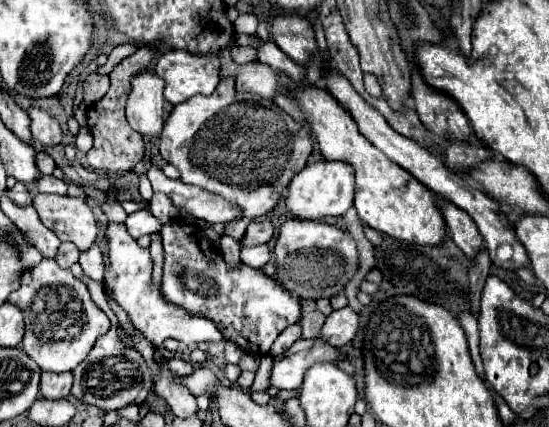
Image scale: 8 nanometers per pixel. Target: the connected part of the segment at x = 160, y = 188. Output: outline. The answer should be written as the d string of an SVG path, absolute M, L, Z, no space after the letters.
M157 166L149 168L147 178L151 180L155 192L163 192L173 200L183 222L193 224L195 220L205 220L215 224L237 218L237 208L229 208L221 196L213 196L197 186L183 184L181 180L171 180Z

